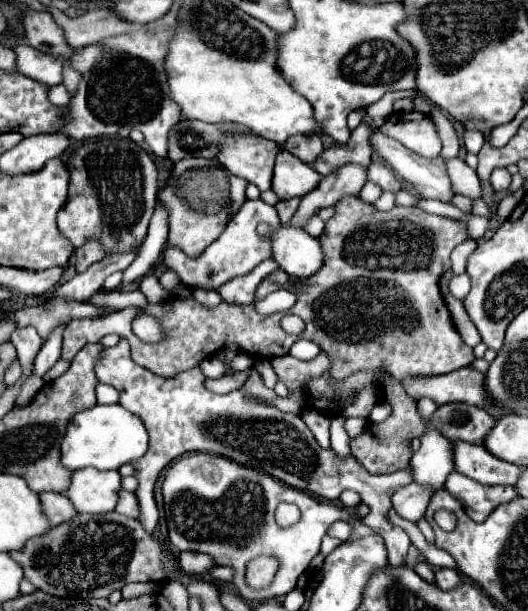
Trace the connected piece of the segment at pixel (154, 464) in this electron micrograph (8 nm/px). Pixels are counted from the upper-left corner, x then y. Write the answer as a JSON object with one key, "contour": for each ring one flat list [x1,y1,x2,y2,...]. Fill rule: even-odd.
{"contour":[[125,338,119,340,119,344,101,352,99,362,95,364,95,374,99,382,111,384,119,390,119,404,139,416,149,432,149,450,143,458,131,462,131,466,135,468,135,478,139,482,135,490,135,496,139,500,139,522,143,524,147,534,153,534,159,520,153,484,161,470,185,452,211,452,225,456,233,462,263,470,269,476,289,484,291,488,325,500,333,500,333,492,341,492,345,488,359,492,361,500,369,506,369,516,365,516,361,522,373,528,383,538,389,554,389,564,403,564,411,540,399,526,391,524,389,498,395,488,411,482,409,468,393,472,389,476,369,474,353,456,349,456,347,460,339,460,333,450,319,448,311,430,303,424,299,416,279,412,269,404,243,396,243,392,239,390,233,390,225,396,209,392,207,388,203,388,205,376,201,374,199,366,179,372,173,378,157,376,155,372,137,366,129,356,129,344]]}

